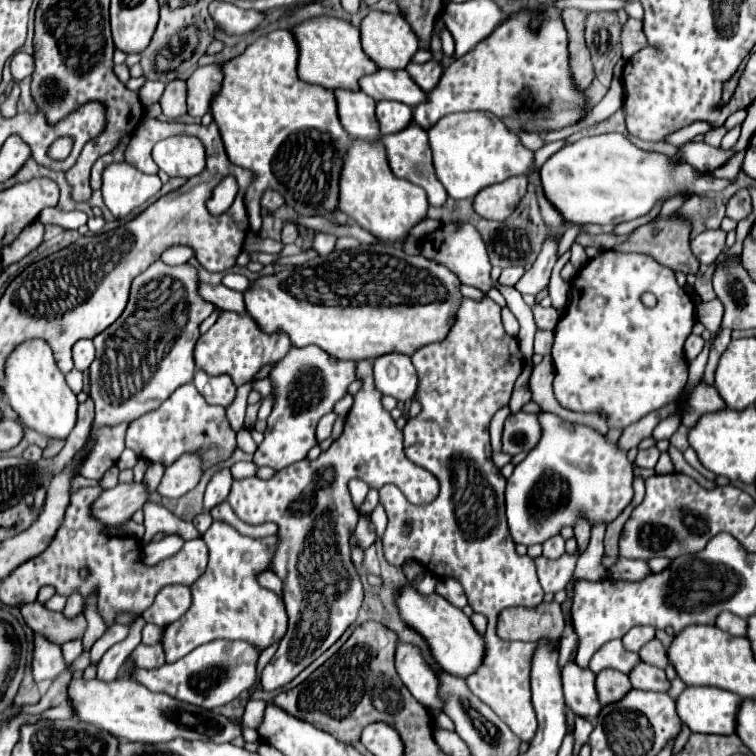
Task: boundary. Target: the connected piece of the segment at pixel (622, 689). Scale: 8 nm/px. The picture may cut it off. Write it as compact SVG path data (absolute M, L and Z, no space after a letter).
M602 670L596 676L596 692L602 706L620 702L630 690L632 690L632 684L628 676L620 674L618 670Z

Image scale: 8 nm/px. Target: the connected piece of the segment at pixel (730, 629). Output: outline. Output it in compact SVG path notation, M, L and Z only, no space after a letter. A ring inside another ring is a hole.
M722 612L718 618L716 618L716 626L732 636L744 636L746 634L746 620L742 618L736 618L734 614L730 612Z

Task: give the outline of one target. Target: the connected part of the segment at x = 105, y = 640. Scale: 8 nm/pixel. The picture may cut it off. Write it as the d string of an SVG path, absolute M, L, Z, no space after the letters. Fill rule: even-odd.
M114 624L112 628L108 628L106 634L104 634L104 636L92 646L92 650L90 650L92 662L98 662L110 646L114 646L114 644L120 642L120 640L124 640L124 638L128 636L128 630L130 630L130 626L120 626L120 624Z

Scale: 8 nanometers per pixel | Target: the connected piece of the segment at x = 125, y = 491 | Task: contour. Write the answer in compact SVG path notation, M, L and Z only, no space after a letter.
M118 484L110 490L102 490L92 502L92 518L108 528L122 528L146 500L144 484Z

